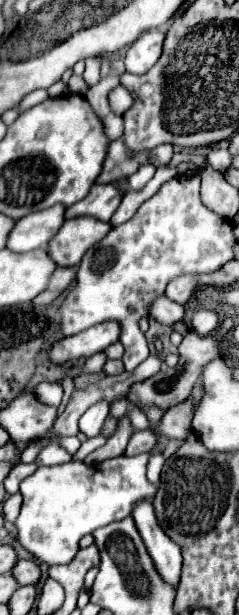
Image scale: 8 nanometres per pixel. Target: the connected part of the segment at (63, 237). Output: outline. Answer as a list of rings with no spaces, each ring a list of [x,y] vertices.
[[[78,216],[78,218],[66,220],[64,222],[64,228],[60,228],[60,232],[50,240],[48,252],[58,262],[58,266],[78,266],[80,260],[82,260],[82,256],[94,244],[98,244],[110,230],[112,230],[112,224],[110,222],[100,222],[100,220],[92,218],[92,216]]]

